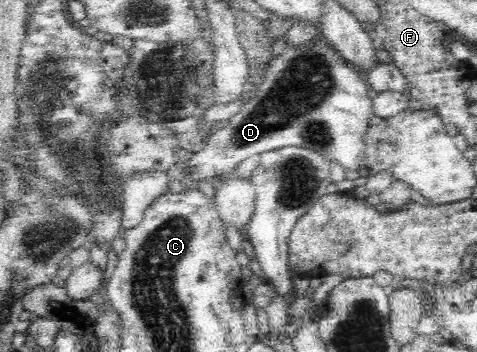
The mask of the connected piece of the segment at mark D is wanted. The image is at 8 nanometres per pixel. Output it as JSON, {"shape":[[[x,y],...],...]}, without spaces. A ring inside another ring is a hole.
{"shape":[[[315,37],[297,45],[288,44],[270,61],[265,79],[257,88],[253,99],[242,106],[241,111],[231,117],[225,127],[217,129],[201,151],[185,161],[185,172],[189,179],[197,182],[209,181],[213,177],[234,171],[242,161],[255,153],[259,156],[289,146],[315,150],[331,163],[347,170],[355,171],[361,165],[365,149],[363,137],[373,117],[373,101],[368,96],[369,85],[364,74],[343,59],[323,37]]]}

